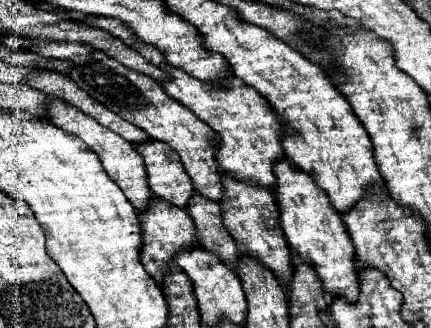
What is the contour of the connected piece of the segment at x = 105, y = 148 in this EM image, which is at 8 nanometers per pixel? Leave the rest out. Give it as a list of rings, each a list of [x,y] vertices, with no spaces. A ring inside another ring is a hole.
[[[52,100],[52,110],[48,112],[48,120],[78,136],[90,150],[94,150],[100,160],[102,160],[102,166],[104,170],[108,172],[108,176],[122,188],[122,192],[126,194],[126,198],[132,202],[132,206],[138,210],[138,212],[146,212],[146,208],[150,206],[150,200],[152,200],[152,192],[150,192],[150,186],[148,186],[148,172],[146,172],[146,166],[142,162],[142,156],[138,154],[138,150],[134,148],[134,144],[130,144],[128,140],[124,140],[122,136],[118,136],[116,132],[104,128],[102,124],[98,124],[96,120],[92,120],[90,116],[86,116],[84,112],[76,110],[74,106],[68,106],[66,102],[60,102],[60,100]]]

